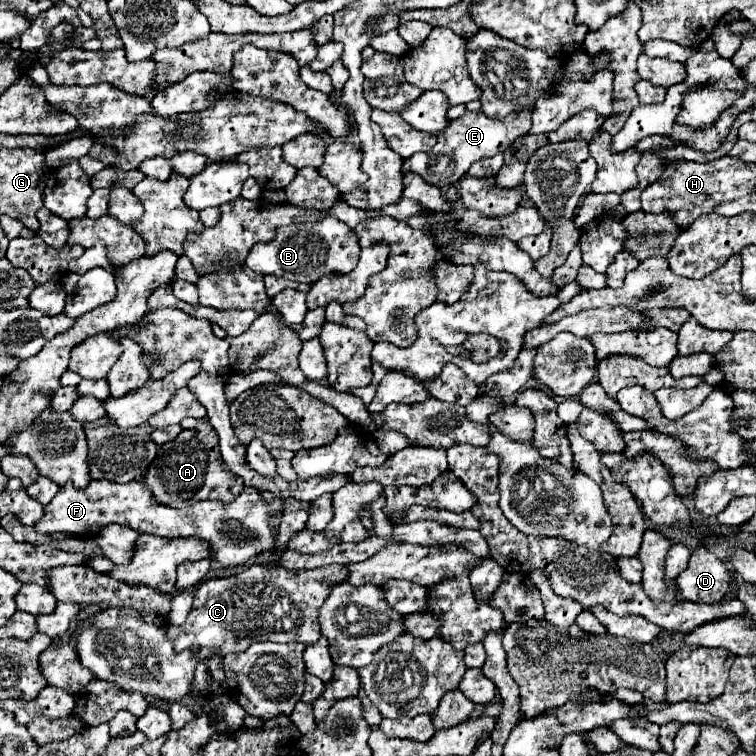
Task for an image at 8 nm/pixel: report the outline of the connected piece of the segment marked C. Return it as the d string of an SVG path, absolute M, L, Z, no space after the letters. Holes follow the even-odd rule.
M252 565L250 569L226 577L204 581L196 595L194 607L184 625L168 625L168 635L176 651L192 649L198 657L206 659L212 653L242 653L256 641L274 643L304 643L312 645L320 639L318 609L328 599L334 585L344 583L348 577L346 567L318 567L312 571L290 571L284 567ZM236 587L262 587L264 591L244 597L236 595Z

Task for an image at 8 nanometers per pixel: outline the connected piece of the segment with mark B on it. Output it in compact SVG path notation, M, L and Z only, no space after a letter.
M324 217L318 221L306 221L298 225L278 227L276 237L268 243L256 243L246 259L246 265L252 271L262 275L276 275L298 283L316 283L324 275L346 275L358 263L360 245L358 235L346 223L336 217Z

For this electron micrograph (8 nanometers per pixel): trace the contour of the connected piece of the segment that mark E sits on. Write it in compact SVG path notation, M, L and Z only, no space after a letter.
M524 109L516 115L508 115L506 119L490 119L482 111L466 111L462 117L448 123L448 131L444 131L444 135L438 135L438 141L430 151L416 153L410 159L406 159L402 165L402 173L416 173L416 175L432 173L440 177L444 187L456 185L460 177L468 173L474 161L484 157L494 157L496 153L508 149L508 145L512 145L516 137L526 135L530 131L530 115L532 111Z

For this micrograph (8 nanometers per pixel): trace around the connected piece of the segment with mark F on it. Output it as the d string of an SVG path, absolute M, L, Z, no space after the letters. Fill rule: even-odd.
M92 479L86 489L76 489L72 483L66 483L60 487L60 493L56 493L50 505L44 507L44 515L34 525L34 529L40 535L66 533L72 537L92 539L94 535L98 535L100 529L104 529L110 523L128 525L140 533L160 535L170 539L174 537L204 539L212 545L212 555L218 559L222 567L244 565L246 561L258 557L260 553L272 553L276 545L270 503L254 487L244 487L244 491L230 503L200 501L190 507L172 509L168 505L158 503L142 481L130 481L120 485L106 479L102 481ZM240 529L244 531L244 535L234 539L232 535L236 535L236 531Z

